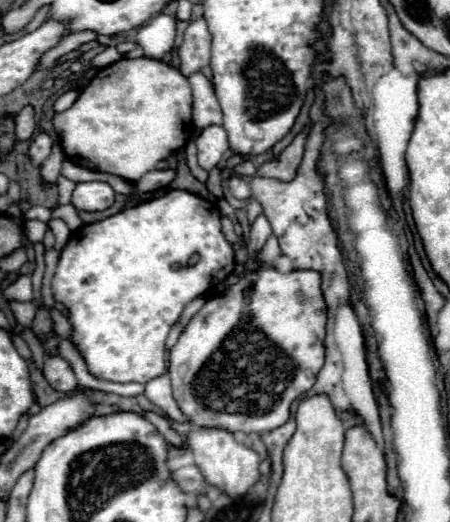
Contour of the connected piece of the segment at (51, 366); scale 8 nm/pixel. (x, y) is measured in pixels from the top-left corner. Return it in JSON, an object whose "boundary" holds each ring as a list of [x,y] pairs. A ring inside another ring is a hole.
{"boundary":[[[52,337],[44,341],[44,351],[46,351],[46,361],[44,361],[46,381],[58,393],[72,393],[78,387],[76,375],[70,369],[70,365],[60,355],[56,355],[56,341]]]}

